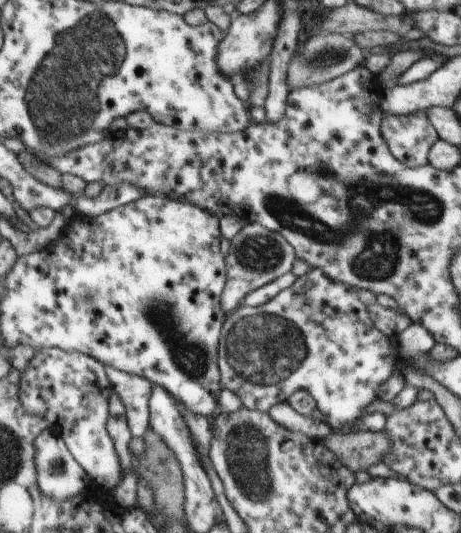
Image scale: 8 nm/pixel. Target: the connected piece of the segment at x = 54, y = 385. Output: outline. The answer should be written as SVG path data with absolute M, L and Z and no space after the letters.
M57 348L40 349L28 363L24 372L20 371L19 401L28 414L42 415L49 423L49 431L60 436L76 462L87 472L90 487L110 492L123 478L120 459L117 457L115 441L107 435L109 379L103 373L103 364L92 356L78 351L66 352Z

